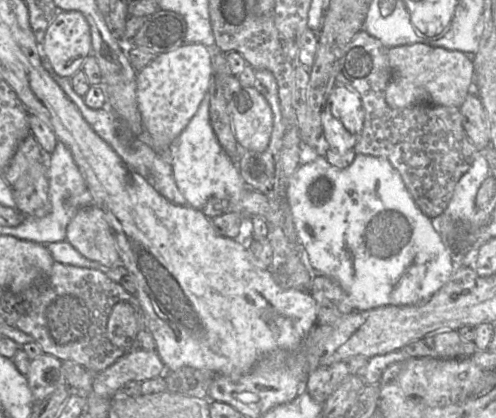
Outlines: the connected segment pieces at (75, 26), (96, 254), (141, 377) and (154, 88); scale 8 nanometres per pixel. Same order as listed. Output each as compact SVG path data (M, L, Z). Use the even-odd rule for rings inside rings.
M75 10L58 11L40 49L58 75L71 78L92 54L91 31L85 16Z
M95 205L77 210L67 225L66 241L84 257L104 267L122 265L116 240L105 213Z
M136 349L95 375L94 391L113 400L127 382L143 382L165 373L165 364L156 350Z
M184 43L161 53L137 72L137 103L142 123L150 136L167 136L172 143L196 114L206 93L209 94L213 68L213 49L201 43Z

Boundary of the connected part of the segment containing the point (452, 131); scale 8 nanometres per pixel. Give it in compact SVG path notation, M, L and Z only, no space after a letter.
M361 30L340 59L336 83L356 92L365 111L362 133L353 149L356 154L386 158L400 173L419 209L434 219L448 206L458 181L479 151L463 127L459 108L418 104L395 109L388 105L386 89L392 76L388 51L379 39Z

